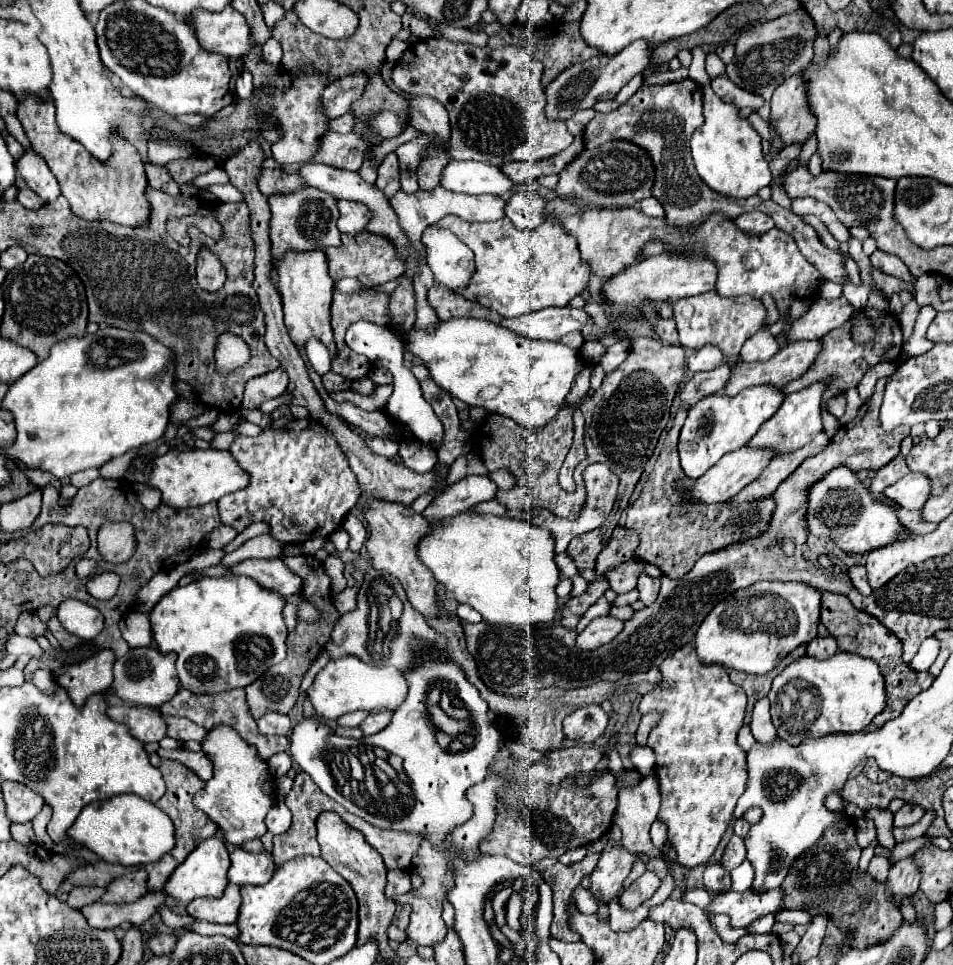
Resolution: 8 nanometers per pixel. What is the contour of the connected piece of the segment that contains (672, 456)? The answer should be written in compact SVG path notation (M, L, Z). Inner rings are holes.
M681 405L673 422L673 428L667 434L667 442L661 448L661 454L655 462L653 472L649 474L641 496L629 506L627 516L625 516L625 528L631 528L639 534L639 548L635 550L635 558L655 564L663 576L669 578L683 578L697 562L707 552L715 552L719 548L725 548L729 544L735 544L739 540L755 538L761 532L767 530L771 514L775 510L773 498L763 498L755 502L745 502L733 508L729 502L723 504L697 504L689 506L685 514L677 516L677 510L681 502L685 502L689 488L693 484L691 478L685 476L679 464L677 456L677 438L679 430L683 426L683 421L687 417L687 406Z

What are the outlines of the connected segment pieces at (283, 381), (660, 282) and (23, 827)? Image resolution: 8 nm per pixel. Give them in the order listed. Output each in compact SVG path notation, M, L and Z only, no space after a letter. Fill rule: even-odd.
M278 368L271 374L257 376L257 378L247 382L243 406L245 408L257 408L261 402L281 396L285 392L287 384L289 384L289 378L287 378L287 374L282 368Z
M661 254L661 256L645 258L643 262L625 268L623 272L619 272L601 286L601 294L609 304L631 304L639 308L645 300L651 304L675 302L679 298L689 298L709 292L715 288L715 280L717 280L717 268L711 260L707 262L707 258L685 260L685 258L675 258L675 254Z
M13 822L13 824L11 824L11 836L13 836L13 840L17 840L17 842L21 842L21 844L31 844L31 842L35 840L31 822L25 822L25 824Z

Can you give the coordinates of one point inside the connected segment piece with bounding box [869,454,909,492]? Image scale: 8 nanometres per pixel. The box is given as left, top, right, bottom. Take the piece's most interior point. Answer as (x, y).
(896, 469)

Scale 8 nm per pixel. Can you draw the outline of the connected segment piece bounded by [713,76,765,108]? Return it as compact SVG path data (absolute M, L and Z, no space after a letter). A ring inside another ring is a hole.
M717 76L717 78L713 78L713 90L715 90L715 94L717 94L721 100L725 100L725 102L729 102L729 104L735 104L735 106L739 106L739 108L743 108L743 106L761 108L761 106L765 104L763 98L759 98L757 94L749 94L749 92L741 90L741 88L735 86L727 76Z

